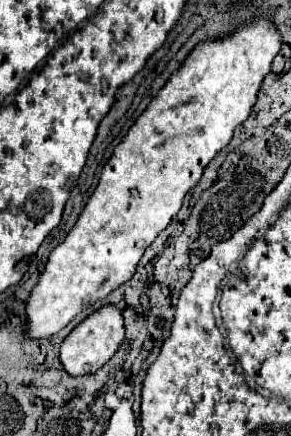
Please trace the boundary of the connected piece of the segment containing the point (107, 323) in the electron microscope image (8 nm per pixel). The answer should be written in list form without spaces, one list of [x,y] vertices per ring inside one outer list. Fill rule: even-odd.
[[[104,306],[98,312],[90,314],[86,320],[82,320],[66,336],[66,340],[62,342],[62,348],[60,348],[60,362],[70,376],[94,374],[116,354],[122,340],[124,340],[124,320],[122,320],[120,310],[116,306]]]

